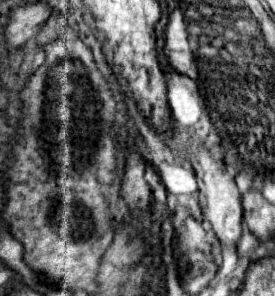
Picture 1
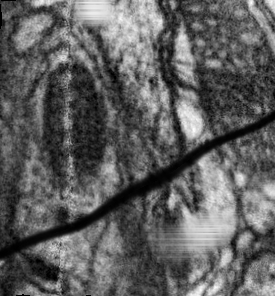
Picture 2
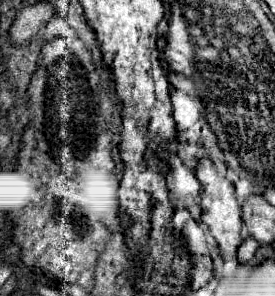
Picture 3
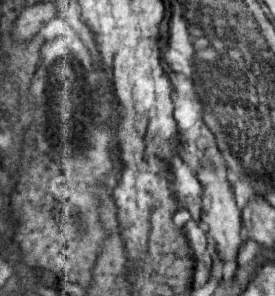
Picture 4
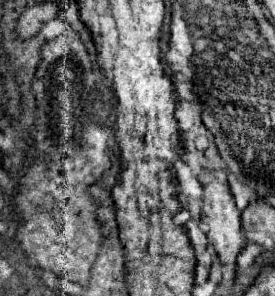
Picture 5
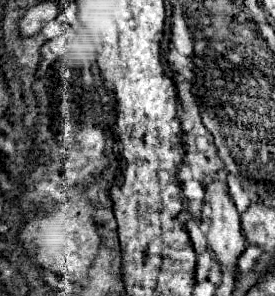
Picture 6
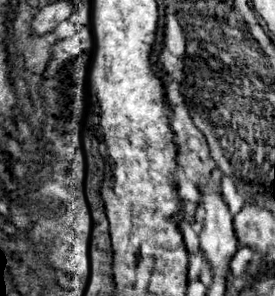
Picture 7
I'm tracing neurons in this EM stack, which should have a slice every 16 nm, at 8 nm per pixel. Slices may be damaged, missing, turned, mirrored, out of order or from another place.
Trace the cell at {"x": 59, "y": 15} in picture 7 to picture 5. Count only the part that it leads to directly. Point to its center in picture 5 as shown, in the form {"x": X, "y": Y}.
{"x": 31, "y": 23}

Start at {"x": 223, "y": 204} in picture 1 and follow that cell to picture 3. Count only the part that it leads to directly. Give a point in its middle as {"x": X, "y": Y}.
{"x": 220, "y": 209}

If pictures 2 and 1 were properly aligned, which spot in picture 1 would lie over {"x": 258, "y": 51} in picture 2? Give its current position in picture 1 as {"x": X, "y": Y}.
{"x": 253, "y": 40}

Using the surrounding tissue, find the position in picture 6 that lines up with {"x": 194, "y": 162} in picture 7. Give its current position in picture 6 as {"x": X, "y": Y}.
{"x": 201, "y": 162}

